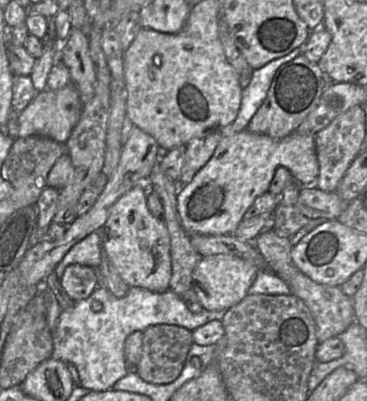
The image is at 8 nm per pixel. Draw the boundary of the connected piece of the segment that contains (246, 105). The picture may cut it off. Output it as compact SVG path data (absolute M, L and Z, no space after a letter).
M312 31L309 32L309 35L299 47L295 48L287 55L273 59L263 67L253 70L249 84L242 89L240 108L235 120L229 127L229 131L240 132L247 129L250 120L266 99L276 71L282 65L304 53L311 33Z

